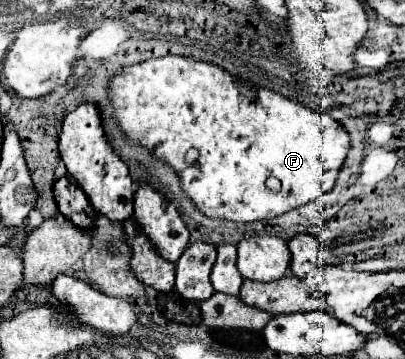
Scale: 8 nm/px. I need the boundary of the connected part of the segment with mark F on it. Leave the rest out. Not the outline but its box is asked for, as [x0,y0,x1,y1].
[109,55,351,223]

